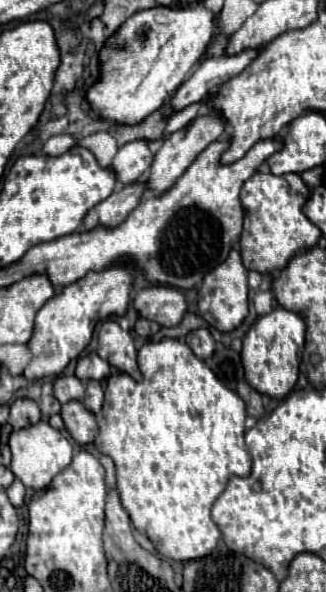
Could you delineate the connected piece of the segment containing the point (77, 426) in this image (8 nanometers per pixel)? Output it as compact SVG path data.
M70 400L62 406L62 420L66 424L66 430L78 444L92 444L98 434L98 424L94 420L94 414L82 406L80 400Z

